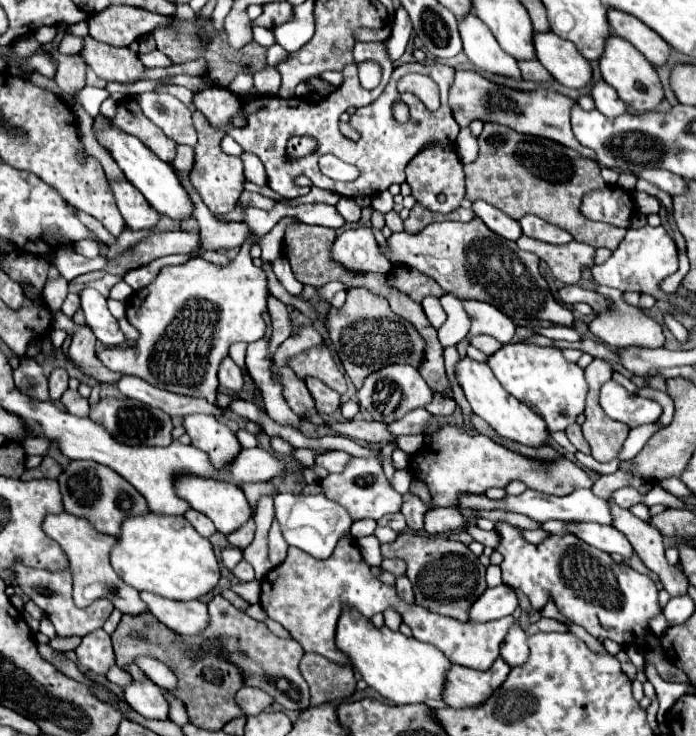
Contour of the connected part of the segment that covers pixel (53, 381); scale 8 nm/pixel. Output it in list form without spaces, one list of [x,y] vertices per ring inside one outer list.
[[[57,367],[51,371],[51,375],[49,375],[49,397],[51,397],[51,401],[57,401],[67,391],[67,381],[69,381],[69,375],[65,369]]]

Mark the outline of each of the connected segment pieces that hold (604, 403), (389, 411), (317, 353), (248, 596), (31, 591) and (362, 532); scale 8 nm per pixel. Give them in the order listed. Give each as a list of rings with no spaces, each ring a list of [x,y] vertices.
[[[613,379],[601,387],[601,407],[611,419],[623,421],[629,427],[657,421],[661,415],[661,407],[653,399],[631,395]]]
[[[387,365],[385,369],[379,369],[379,373],[371,373],[371,377],[367,377],[365,385],[357,391],[357,399],[359,399],[359,405],[365,407],[375,421],[389,425],[399,421],[409,411],[429,405],[433,399],[433,391],[427,387],[427,383],[423,381],[423,377],[415,367]]]
[[[315,347],[315,349],[309,349],[309,351],[293,357],[289,361],[289,367],[301,379],[305,379],[305,377],[311,375],[311,377],[321,379],[325,385],[329,385],[331,389],[335,389],[339,393],[345,393],[345,389],[347,389],[345,377],[339,371],[339,367],[335,365],[335,361],[329,355],[329,349],[327,347]]]
[[[255,579],[255,581],[249,581],[249,583],[241,583],[241,585],[235,585],[231,587],[239,597],[243,597],[245,601],[249,603],[259,603],[259,593],[261,593],[261,583]]]
[[[15,563],[13,567],[15,573],[15,583],[23,589],[23,593],[37,603],[37,607],[41,607],[45,611],[45,615],[51,619],[51,623],[55,625],[57,635],[61,637],[71,637],[71,635],[87,635],[99,627],[103,627],[103,623],[107,621],[107,617],[113,611],[113,603],[109,599],[97,599],[93,605],[79,609],[73,603],[71,597],[71,573],[69,569],[65,571],[43,571],[43,569],[31,569],[31,567],[23,567],[21,563]]]
[[[363,519],[355,521],[351,526],[351,534],[354,538],[359,539],[374,533],[377,522],[373,519]]]

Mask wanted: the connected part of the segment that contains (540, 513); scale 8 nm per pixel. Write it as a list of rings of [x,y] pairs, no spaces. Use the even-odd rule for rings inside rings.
[[[527,489],[521,495],[505,495],[503,499],[495,501],[489,499],[487,495],[469,495],[469,493],[461,493],[459,495],[459,509],[499,509],[499,511],[513,511],[513,513],[523,513],[539,523],[551,521],[551,519],[563,519],[563,521],[583,521],[583,523],[603,523],[603,525],[611,525],[611,513],[607,509],[607,499],[599,499],[591,493],[591,489],[577,489],[571,495],[565,497],[555,497],[555,495],[547,495],[547,493],[539,493],[533,489]]]

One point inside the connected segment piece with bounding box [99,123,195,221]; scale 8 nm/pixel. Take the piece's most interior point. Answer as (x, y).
(156, 179)

